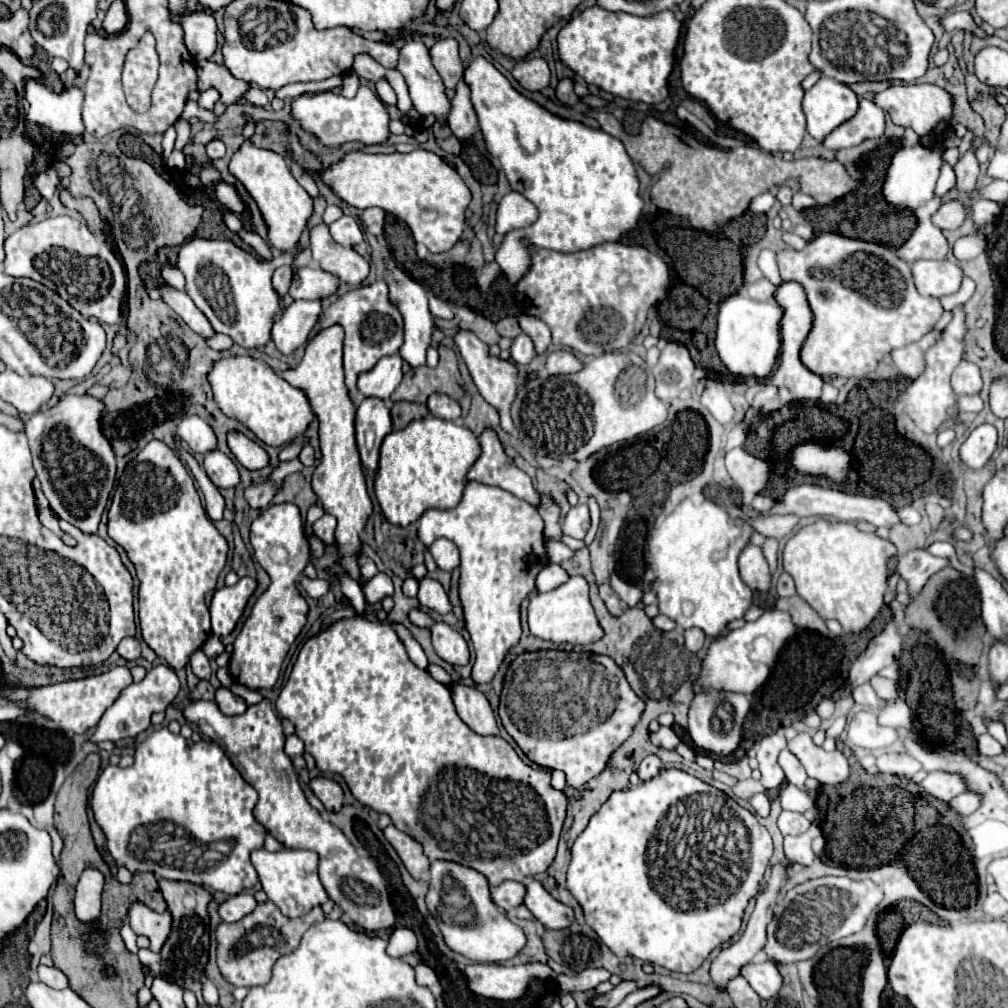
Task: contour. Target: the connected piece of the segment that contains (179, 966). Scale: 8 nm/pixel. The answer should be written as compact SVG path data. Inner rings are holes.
M157 879L159 889L169 905L169 911L173 915L173 931L167 939L165 947L161 949L161 971L171 981L181 981L183 975L191 975L193 979L201 979L205 973L207 963L207 945L209 945L209 917L207 917L207 903L211 901L211 895L195 883L189 881L169 881L169 879Z

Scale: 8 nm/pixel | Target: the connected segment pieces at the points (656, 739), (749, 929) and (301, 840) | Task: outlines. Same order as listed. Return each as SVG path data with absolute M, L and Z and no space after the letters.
M659 727L655 733L649 731L649 735L651 735L651 741L663 749L675 749L675 745L679 743L679 737L673 733L671 727Z
M775 865L775 867L771 869L771 879L769 879L767 891L757 897L757 905L755 905L755 911L751 913L751 919L747 921L745 933L739 937L739 941L731 943L727 949L723 949L723 951L713 959L711 969L709 969L709 975L711 975L713 985L715 985L719 991L727 991L727 983L729 983L731 979L735 979L735 977L739 975L741 967L747 965L747 963L765 947L765 943L767 943L767 931L765 931L765 929L767 929L769 921L773 919L773 907L775 907L777 891L779 891L779 887L781 887L783 877L785 877L785 867L783 867L783 865Z
M191 701L183 715L211 737L227 755L239 775L257 789L259 801L253 809L255 819L287 849L311 849L319 855L319 879L327 895L365 931L389 929L395 923L387 883L371 857L361 857L341 829L331 825L313 809L301 789L291 757L285 753L281 717L269 701L251 705L243 715L223 715L211 701Z

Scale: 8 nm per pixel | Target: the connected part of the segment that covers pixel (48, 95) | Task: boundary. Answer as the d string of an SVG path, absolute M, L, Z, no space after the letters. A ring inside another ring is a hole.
M29 79L25 83L25 99L29 101L27 121L43 125L53 133L81 137L85 131L81 119L83 91L71 85L67 91L55 93L44 83Z

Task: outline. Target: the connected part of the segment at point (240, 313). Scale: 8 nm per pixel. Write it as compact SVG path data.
M308 227L304 229L297 248L284 252L271 261L261 261L243 251L229 239L193 237L179 247L175 267L185 275L185 293L203 311L217 333L229 335L237 345L251 349L263 347L271 339L273 315L279 311L279 297L271 285L271 275L279 266L290 265L299 250L310 246Z

